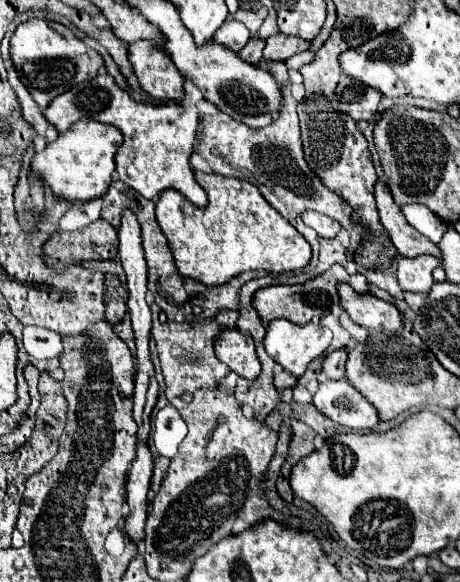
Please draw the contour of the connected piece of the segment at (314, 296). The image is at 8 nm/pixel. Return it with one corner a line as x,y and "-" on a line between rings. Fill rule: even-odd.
333,265
329,271
321,273
317,279
311,279
307,283
301,283
301,285
275,285
275,287
265,287
265,289
259,289
255,293
255,299
253,299
253,305
259,313
259,317
263,319
263,323
269,323
273,319
279,319
279,317
285,317
297,325
305,325
313,319
319,319
323,315
329,313
329,309
333,305
339,303
339,295
337,295
337,285
339,283
349,283
355,291
359,293
365,293
367,291
367,279
361,275
361,273
347,273
343,265

